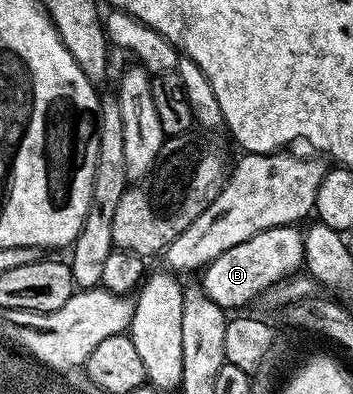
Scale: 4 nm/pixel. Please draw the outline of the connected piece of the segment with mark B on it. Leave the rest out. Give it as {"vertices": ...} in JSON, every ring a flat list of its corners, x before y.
{"vertices":[[293,225,272,227,268,231,260,231,260,235,252,235,248,243,240,243,240,247,224,251,220,259,205,267,201,274,203,277,200,278,202,290,227,311,234,311,237,305,242,305,245,301,253,302,259,293,271,289,277,281,285,281,303,268,303,236,303,230]]}

